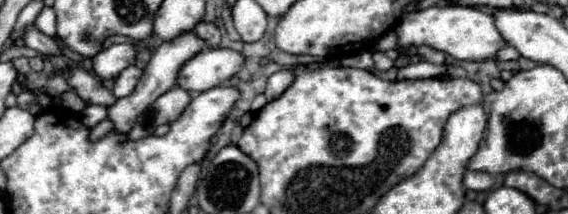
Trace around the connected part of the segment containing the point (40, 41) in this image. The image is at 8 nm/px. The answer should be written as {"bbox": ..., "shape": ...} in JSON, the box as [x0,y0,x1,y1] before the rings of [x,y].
{"bbox":[23,25,61,55],"shape":[[[33,25],[27,27],[27,33],[25,33],[23,41],[25,41],[27,47],[39,51],[41,55],[61,55],[59,45],[57,45],[51,37],[47,37],[47,35],[43,35],[41,31],[37,31]]]}

